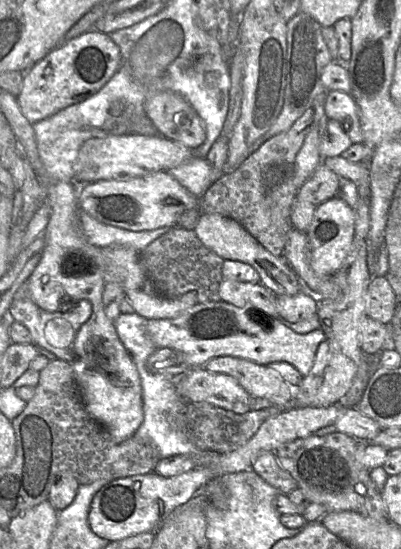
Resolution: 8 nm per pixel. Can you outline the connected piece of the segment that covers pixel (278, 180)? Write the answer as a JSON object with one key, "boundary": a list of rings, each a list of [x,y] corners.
{"boundary":[[[326,93],[319,95],[312,105],[287,130],[265,141],[236,169],[224,173],[200,198],[201,214],[216,213],[240,223],[266,250],[281,256],[284,247],[286,215],[300,189],[295,184],[296,158],[317,119],[320,137],[328,120],[325,115]]]}

